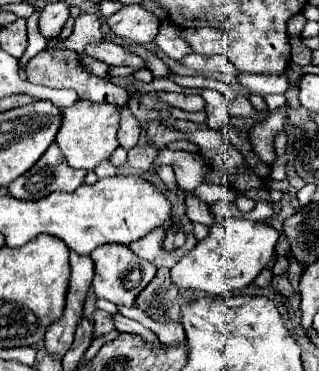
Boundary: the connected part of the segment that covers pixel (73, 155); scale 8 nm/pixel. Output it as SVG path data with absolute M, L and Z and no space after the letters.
M77 101L73 107L63 109L63 123L57 133L57 145L73 169L85 169L93 171L101 161L107 161L111 153L119 147L117 141L117 129L119 129L119 109L117 105L107 103L89 103L89 101Z

